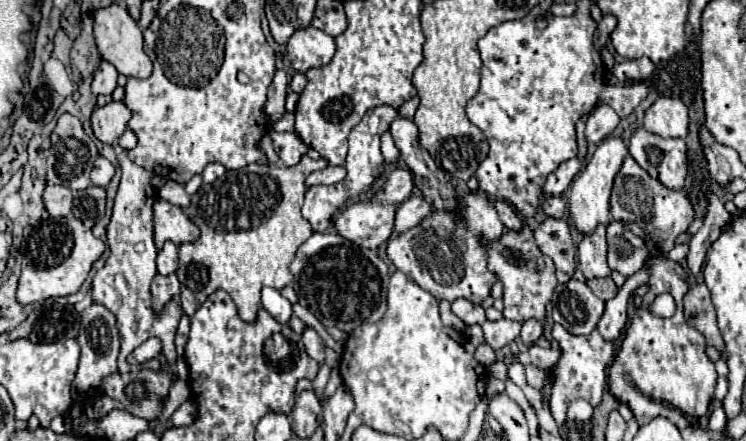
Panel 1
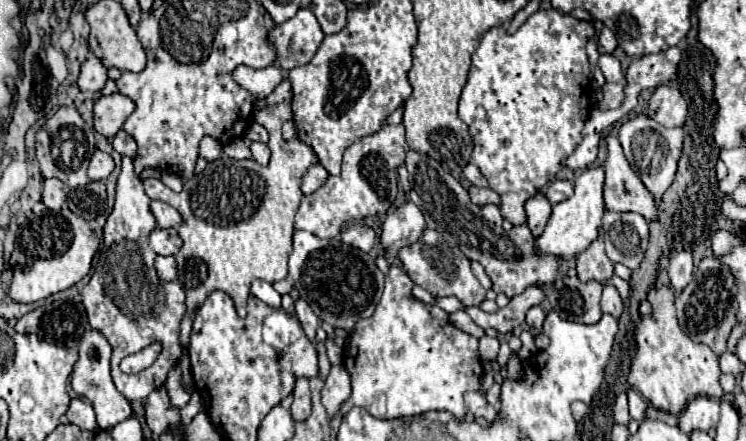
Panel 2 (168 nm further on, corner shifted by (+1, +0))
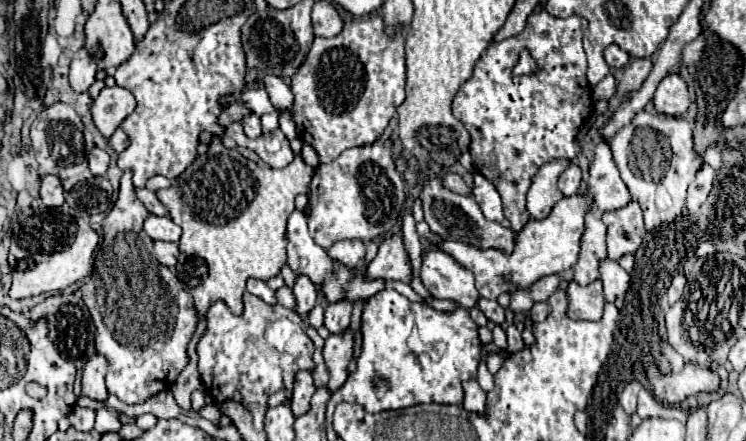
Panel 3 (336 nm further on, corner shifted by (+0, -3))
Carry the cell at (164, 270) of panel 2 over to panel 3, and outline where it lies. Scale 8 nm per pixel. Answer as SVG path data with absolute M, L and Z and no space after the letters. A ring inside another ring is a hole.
M154 241L154 257L166 267L174 267L176 265L176 257L178 257L178 243Z

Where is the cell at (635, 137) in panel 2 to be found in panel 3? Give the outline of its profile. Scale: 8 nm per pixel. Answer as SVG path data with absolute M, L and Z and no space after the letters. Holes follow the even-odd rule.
M640 111L634 121L618 131L614 141L610 141L610 149L622 181L630 189L632 199L640 203L646 231L652 231L660 223L672 223L682 213L686 189L704 163L694 149L692 123L678 117Z

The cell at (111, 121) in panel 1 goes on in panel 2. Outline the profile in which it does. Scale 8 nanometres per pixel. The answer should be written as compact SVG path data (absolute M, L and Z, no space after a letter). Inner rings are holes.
M123 94L101 96L95 102L95 130L107 140L113 140L113 136L123 128L123 122L133 114L133 110L133 100Z

